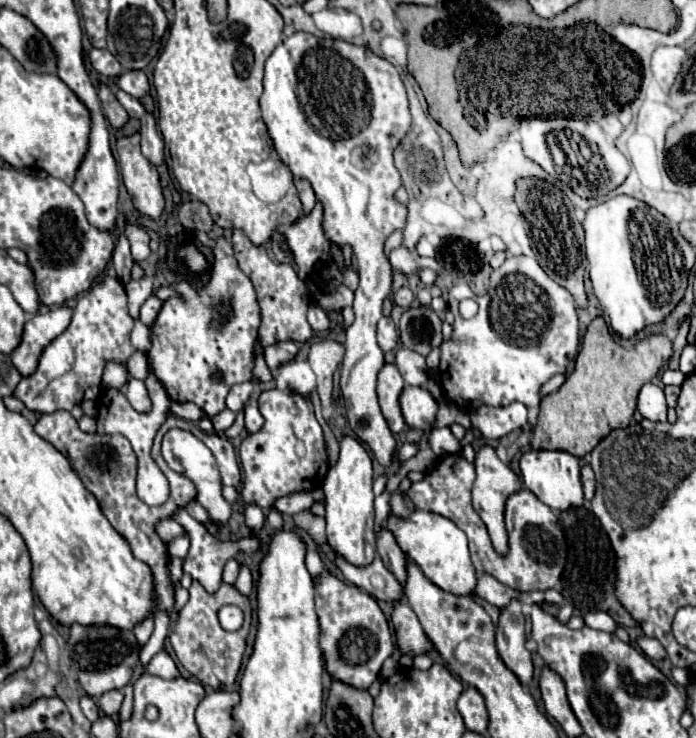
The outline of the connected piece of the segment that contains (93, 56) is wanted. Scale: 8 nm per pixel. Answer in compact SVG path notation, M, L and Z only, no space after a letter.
M92 48L90 54L88 54L90 62L92 62L92 68L104 76L110 76L110 78L116 78L120 76L122 72L122 66L118 64L118 60L108 52L108 50L98 50L98 48Z

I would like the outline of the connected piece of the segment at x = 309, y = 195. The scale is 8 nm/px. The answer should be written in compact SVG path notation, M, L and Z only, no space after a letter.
M298 180L296 182L296 190L298 190L298 196L300 196L300 202L302 202L302 216L308 216L316 204L314 200L314 192L310 188L310 182L308 180Z

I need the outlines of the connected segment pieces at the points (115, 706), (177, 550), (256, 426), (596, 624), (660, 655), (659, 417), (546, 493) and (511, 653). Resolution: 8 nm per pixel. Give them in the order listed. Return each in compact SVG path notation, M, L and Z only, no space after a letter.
M110 690L110 692L106 692L106 694L100 696L98 706L104 710L104 714L116 718L118 712L120 712L120 706L122 706L122 698L124 696L122 696L120 690Z
M182 536L182 538L174 538L170 544L168 544L168 550L170 550L170 556L186 556L188 554L188 546L190 546L190 542L188 542L188 538L186 536Z
M248 404L244 408L244 424L246 424L248 432L258 432L262 428L264 418L262 418L262 414L260 414L260 410L258 410L256 404Z
M588 612L584 616L584 622L590 626L590 628L596 628L596 630L604 630L604 632L616 632L618 624L606 614L606 612Z
M642 636L638 642L640 642L640 648L644 650L644 654L648 658L652 658L652 660L664 660L666 658L666 650L662 648L662 644L656 638Z
M652 382L644 384L638 396L638 412L652 422L666 422L666 410L668 406L662 388Z
M530 450L520 458L522 480L528 490L532 490L546 506L552 510L568 510L568 508L582 508L584 504L584 488L580 480L580 462L576 456L562 452L562 450Z
M512 600L510 606L502 610L498 630L496 630L496 648L506 668L512 670L516 678L526 686L532 682L534 666L532 666L532 656L524 646L526 642L524 616L520 608L522 604L518 600Z

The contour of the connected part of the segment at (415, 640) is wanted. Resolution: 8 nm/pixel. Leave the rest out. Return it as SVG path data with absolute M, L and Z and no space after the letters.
M398 602L392 612L392 624L394 624L394 632L396 632L396 644L402 654L408 654L414 658L416 654L434 650L434 644L430 642L430 638L426 638L422 626L410 606Z

